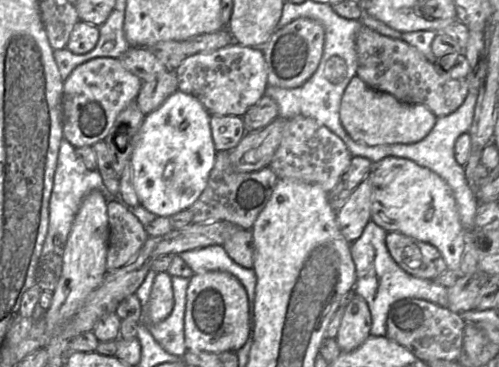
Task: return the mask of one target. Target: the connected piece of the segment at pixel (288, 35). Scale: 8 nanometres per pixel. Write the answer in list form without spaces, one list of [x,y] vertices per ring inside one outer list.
[[[298,18],[274,31],[263,46],[270,86],[296,88],[303,85],[317,70],[323,55],[325,30],[323,25],[310,18]]]

